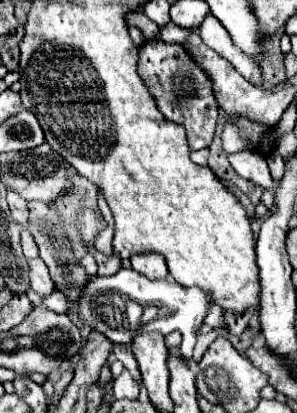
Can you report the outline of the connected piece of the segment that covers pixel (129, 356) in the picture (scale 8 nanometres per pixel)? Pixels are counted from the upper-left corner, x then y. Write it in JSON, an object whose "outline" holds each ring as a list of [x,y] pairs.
{"outline":[[[118,344],[113,347],[113,358],[118,359],[124,364],[124,367],[131,372],[136,383],[141,387],[141,374],[138,368],[138,363],[134,355],[129,351],[123,351],[122,347]]]}

